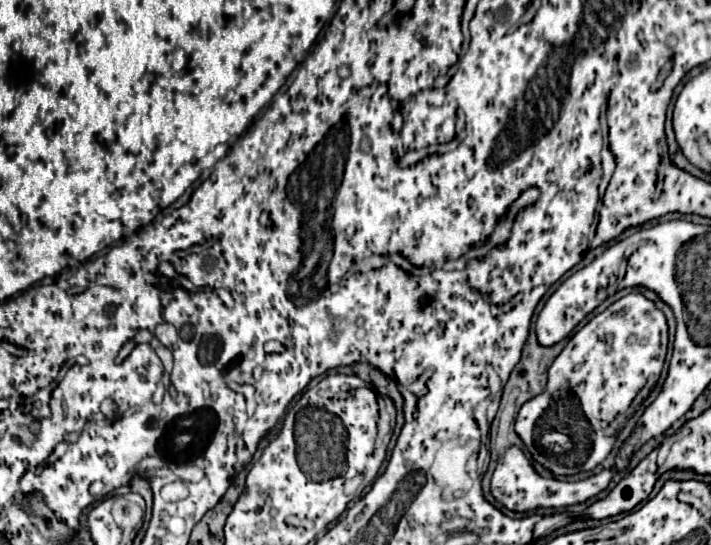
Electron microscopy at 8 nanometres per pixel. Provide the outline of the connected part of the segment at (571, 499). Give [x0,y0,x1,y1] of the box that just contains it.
[492,446,612,512]

